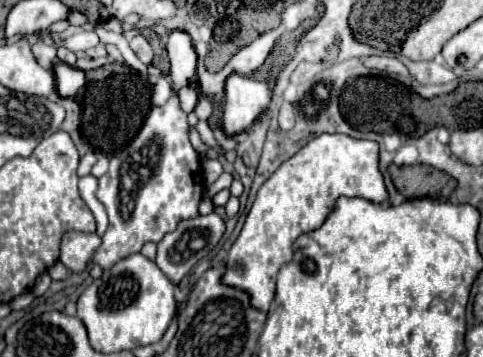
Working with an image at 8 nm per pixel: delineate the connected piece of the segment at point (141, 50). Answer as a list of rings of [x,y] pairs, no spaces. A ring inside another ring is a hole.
[[[136,36],[130,40],[130,48],[134,50],[134,54],[144,62],[144,64],[150,64],[152,58],[154,58],[154,52],[152,52],[152,46],[148,44],[148,40],[144,36]]]

